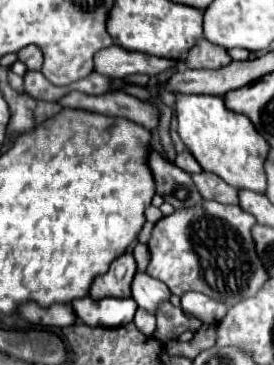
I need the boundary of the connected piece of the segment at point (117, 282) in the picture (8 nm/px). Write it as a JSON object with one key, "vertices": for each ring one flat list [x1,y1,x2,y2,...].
{"vertices":[[127,251,121,257,117,257,109,271,101,277,97,277,91,285,89,295,93,299,103,299,103,297,131,297,131,281,137,271,133,255]]}

